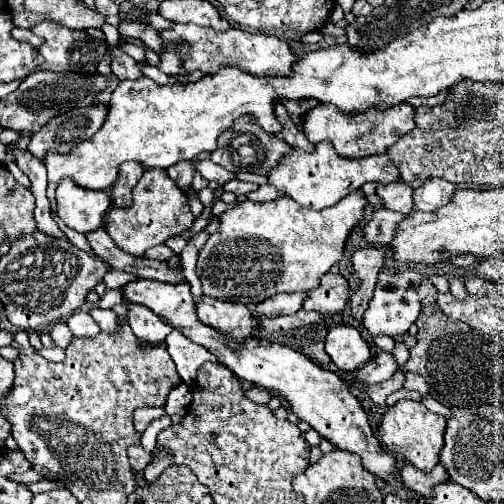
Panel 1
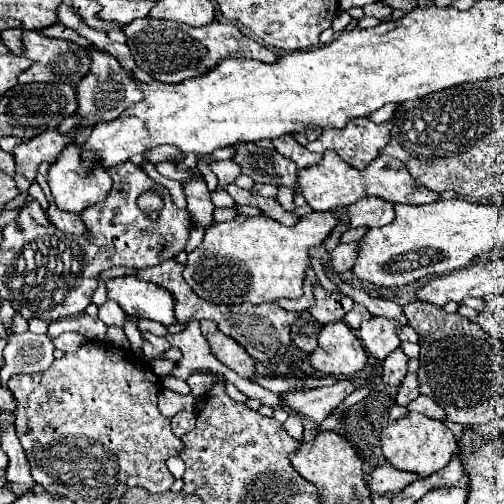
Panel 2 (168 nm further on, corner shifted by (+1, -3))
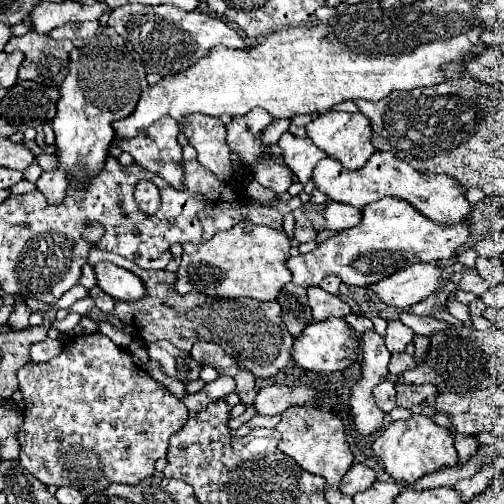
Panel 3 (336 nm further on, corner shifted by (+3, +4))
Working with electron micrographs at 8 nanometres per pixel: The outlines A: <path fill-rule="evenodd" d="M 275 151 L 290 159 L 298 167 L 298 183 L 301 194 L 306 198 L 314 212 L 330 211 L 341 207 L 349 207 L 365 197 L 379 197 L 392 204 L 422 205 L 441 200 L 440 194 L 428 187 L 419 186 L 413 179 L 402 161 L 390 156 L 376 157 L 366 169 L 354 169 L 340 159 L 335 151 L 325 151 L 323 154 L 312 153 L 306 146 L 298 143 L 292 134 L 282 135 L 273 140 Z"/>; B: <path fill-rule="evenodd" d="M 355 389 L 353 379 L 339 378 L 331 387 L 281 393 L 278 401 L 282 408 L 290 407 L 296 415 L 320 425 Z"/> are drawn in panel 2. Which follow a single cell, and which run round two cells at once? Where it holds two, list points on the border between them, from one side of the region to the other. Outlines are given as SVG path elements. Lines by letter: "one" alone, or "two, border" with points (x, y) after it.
A: two, border (323, 154), (319, 163), (298, 169)
B: one

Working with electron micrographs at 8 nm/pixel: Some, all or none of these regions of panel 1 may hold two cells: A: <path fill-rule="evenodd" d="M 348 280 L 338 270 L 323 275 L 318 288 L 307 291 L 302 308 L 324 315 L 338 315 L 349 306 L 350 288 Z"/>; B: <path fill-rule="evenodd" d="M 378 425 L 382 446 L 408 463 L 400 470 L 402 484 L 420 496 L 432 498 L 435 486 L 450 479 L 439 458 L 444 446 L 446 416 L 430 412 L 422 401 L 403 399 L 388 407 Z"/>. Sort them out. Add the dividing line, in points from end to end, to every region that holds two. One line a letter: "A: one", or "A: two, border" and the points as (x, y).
A: one
B: two, border (408, 463), (412, 463), (423, 471), (429, 471), (439, 463)

